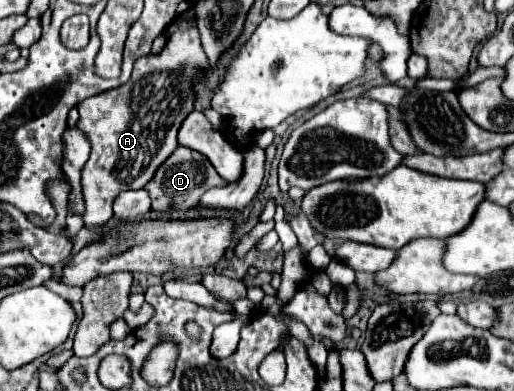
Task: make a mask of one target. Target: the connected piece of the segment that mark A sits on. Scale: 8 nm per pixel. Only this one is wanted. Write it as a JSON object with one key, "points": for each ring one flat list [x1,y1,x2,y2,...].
{"points":[[198,29,170,35,158,55,140,57,126,85,88,97,78,105,78,127,88,133,92,151,82,169,82,193,86,201,84,225,96,231,112,217,112,203,120,191,142,189,154,171,178,147,176,133,184,117,192,111,192,79,198,69,208,69,208,59,200,45]]}

